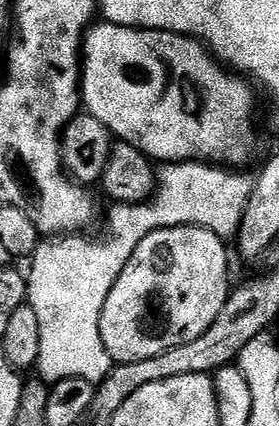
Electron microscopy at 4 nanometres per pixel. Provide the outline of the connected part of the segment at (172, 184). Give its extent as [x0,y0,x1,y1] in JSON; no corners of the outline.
[25,161,253,385]

